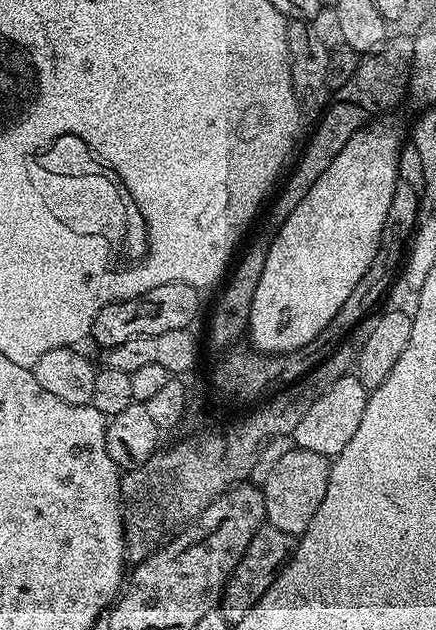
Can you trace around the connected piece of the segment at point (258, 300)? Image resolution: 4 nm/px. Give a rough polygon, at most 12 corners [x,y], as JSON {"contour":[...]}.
{"contour":[[393,126],[351,136],[272,235],[252,349],[314,345],[375,260]]}

